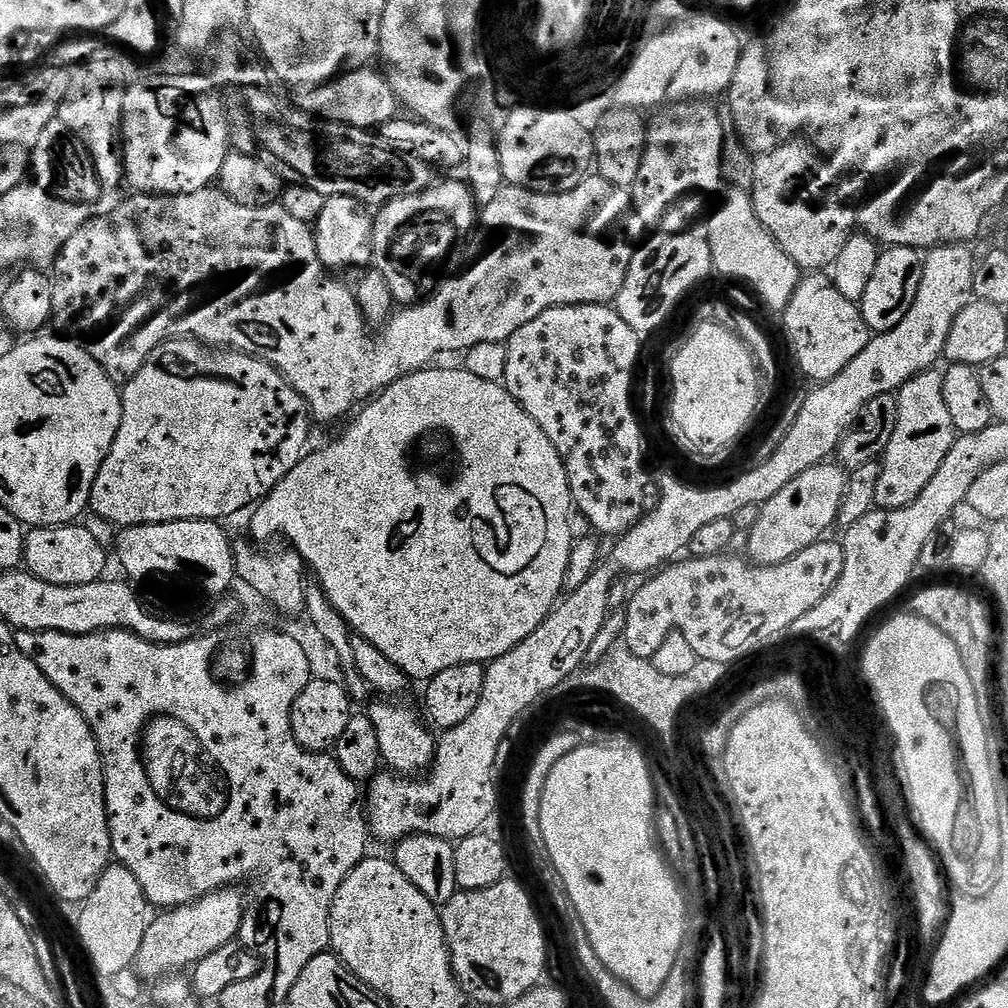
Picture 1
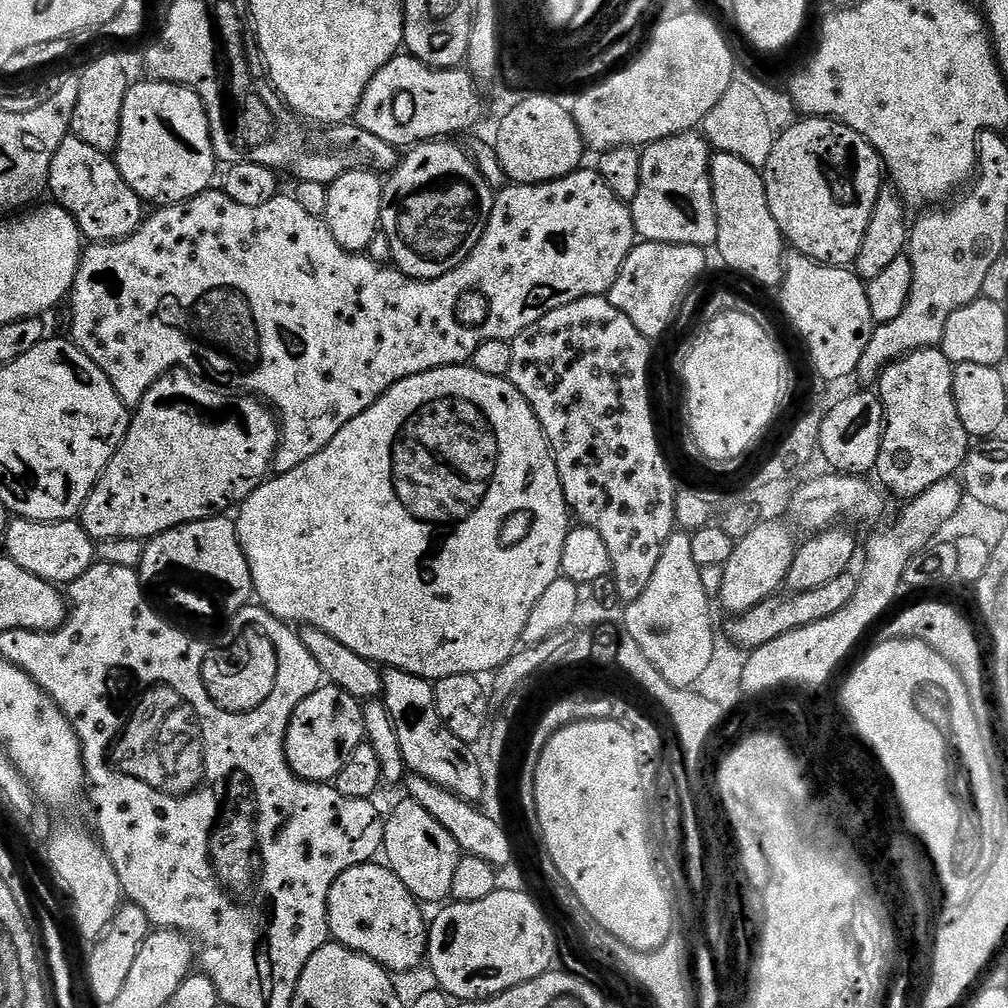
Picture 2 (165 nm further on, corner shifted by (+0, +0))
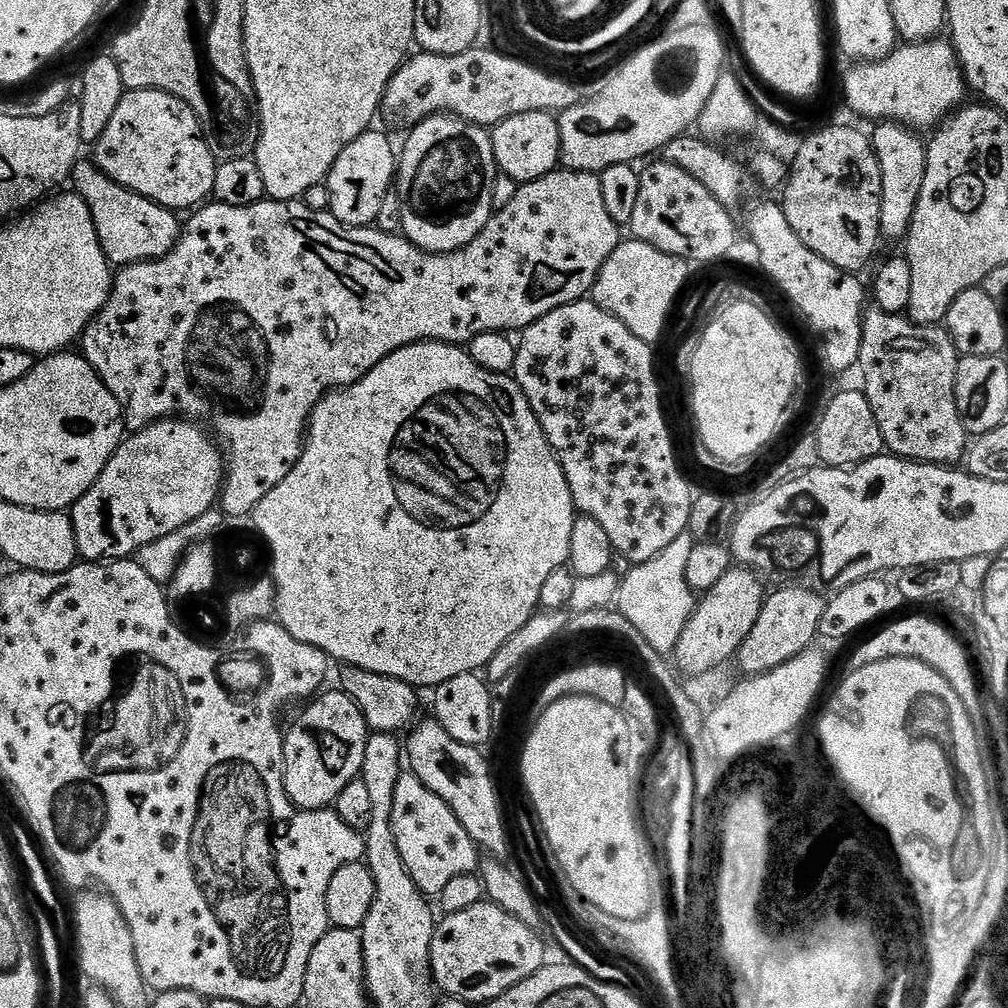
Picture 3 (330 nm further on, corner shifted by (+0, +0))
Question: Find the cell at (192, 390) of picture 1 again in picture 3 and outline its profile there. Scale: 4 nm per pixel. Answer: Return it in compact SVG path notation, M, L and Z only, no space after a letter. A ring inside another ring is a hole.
M187 418L159 420L158 423L151 424L149 428L133 431L125 439L124 443L110 458L110 462L106 462L106 466L102 470L100 477L94 482L94 486L90 486L90 490L86 494L82 494L80 501L77 504L73 504L70 509L74 534L76 535L76 551L85 561L111 562L135 557L137 550L142 546L146 546L146 542L154 542L154 538L166 538L166 534L174 534L182 526L194 522L194 518L202 518L202 514L213 511L217 507L226 475L226 456L221 449L220 452L216 449L217 441L207 431L204 433L200 428L203 427L199 423Z

